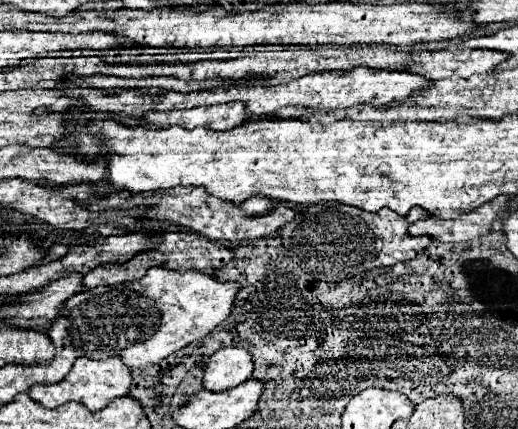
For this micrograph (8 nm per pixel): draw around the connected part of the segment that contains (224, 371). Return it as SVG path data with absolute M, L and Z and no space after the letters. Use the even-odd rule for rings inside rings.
M222 348L214 352L204 370L204 388L222 392L246 382L254 370L252 356L242 348Z

